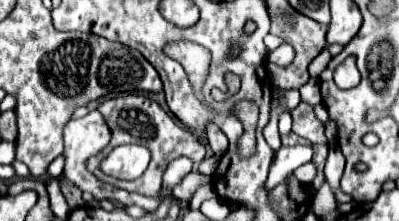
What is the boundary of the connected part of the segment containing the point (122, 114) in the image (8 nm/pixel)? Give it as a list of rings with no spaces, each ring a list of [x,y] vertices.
[[[127,94],[127,96],[119,96],[119,98],[113,98],[113,100],[107,100],[99,106],[99,112],[103,114],[109,130],[111,130],[111,142],[101,150],[99,156],[91,156],[91,168],[97,168],[99,162],[103,160],[103,154],[107,156],[111,152],[111,148],[119,146],[119,144],[143,144],[151,150],[153,158],[151,158],[151,164],[147,168],[147,172],[137,178],[137,180],[131,180],[131,182],[123,182],[123,180],[117,180],[117,178],[111,178],[109,176],[109,184],[117,186],[117,188],[123,188],[123,190],[129,190],[129,192],[137,192],[137,194],[143,194],[143,196],[151,196],[151,198],[157,198],[159,192],[161,192],[161,182],[163,182],[163,172],[167,168],[167,164],[179,156],[191,156],[193,162],[201,162],[205,158],[205,146],[201,146],[199,142],[199,136],[181,128],[179,124],[175,124],[175,120],[151,98],[143,96],[143,94]]]

